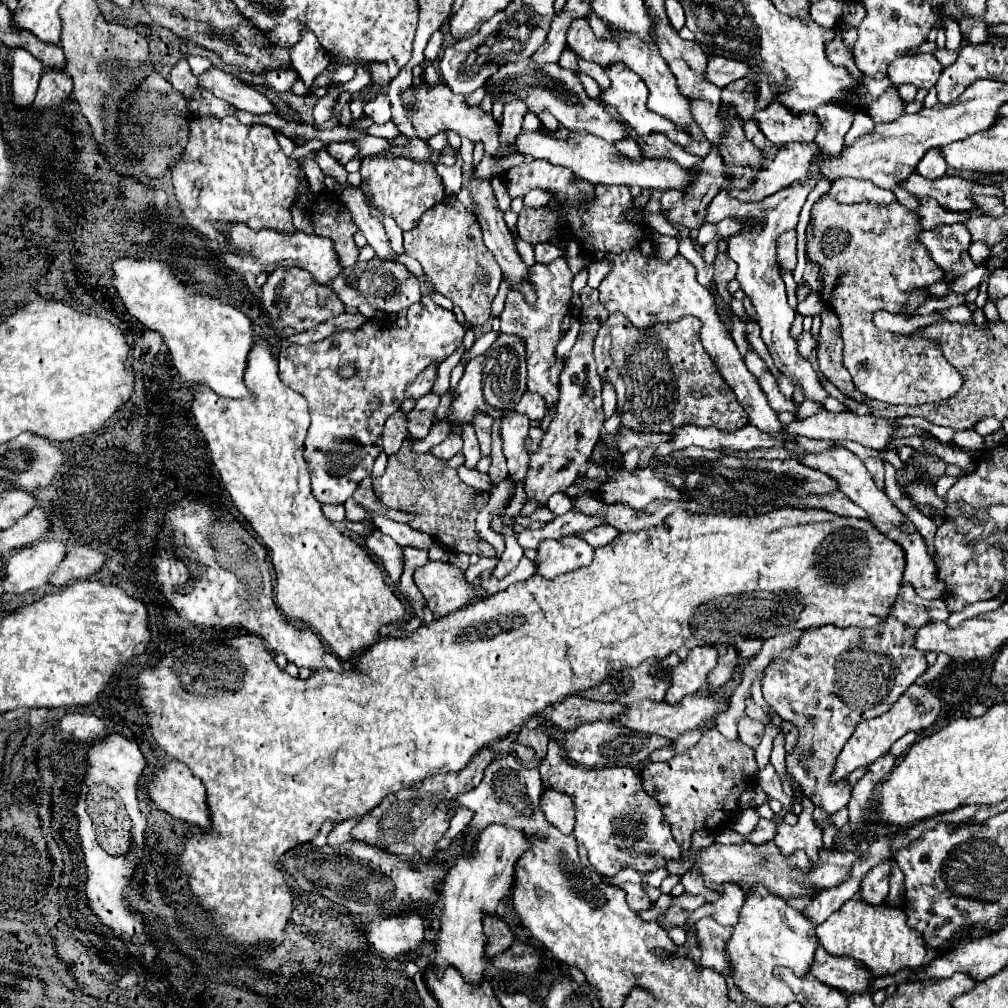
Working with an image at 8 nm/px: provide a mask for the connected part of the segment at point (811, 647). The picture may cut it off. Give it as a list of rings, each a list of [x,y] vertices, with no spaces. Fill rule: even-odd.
[[[902,584],[892,612],[880,626],[864,628],[860,638],[834,624],[826,624],[820,630],[810,628],[804,632],[798,646],[784,650],[766,666],[762,676],[762,694],[766,702],[782,720],[792,722],[800,730],[796,750],[786,756],[788,774],[792,774],[804,794],[828,814],[836,814],[848,804],[854,784],[866,774],[866,768],[858,768],[848,776],[848,784],[830,784],[828,778],[840,750],[860,722],[888,712],[928,668],[926,654],[912,644],[916,628],[932,620],[948,620],[948,616],[940,598],[924,600],[912,584]],[[806,750],[814,750],[814,756],[802,760]]]

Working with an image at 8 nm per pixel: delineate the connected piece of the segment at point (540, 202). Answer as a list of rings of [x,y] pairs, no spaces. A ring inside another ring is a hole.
[[[532,190],[528,192],[528,196],[524,196],[524,206],[528,208],[540,208],[540,206],[546,206],[550,200],[548,200],[548,192],[540,192],[540,190]]]

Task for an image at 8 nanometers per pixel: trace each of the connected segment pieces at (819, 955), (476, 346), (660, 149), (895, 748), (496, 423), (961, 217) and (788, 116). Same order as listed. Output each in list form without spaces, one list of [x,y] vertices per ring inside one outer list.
[[[818,946],[810,974],[820,982],[832,984],[844,992],[870,992],[874,976],[862,966],[864,964],[856,964],[844,956],[832,956],[822,946]]]
[[[490,330],[490,332],[486,332],[482,338],[478,338],[474,344],[472,344],[472,348],[470,350],[466,350],[464,352],[464,356],[462,356],[462,364],[466,364],[466,362],[470,362],[472,358],[476,358],[478,354],[482,354],[494,340],[498,338],[498,332],[494,332],[494,330]]]
[[[650,134],[644,138],[636,138],[636,140],[640,142],[646,158],[652,158],[652,160],[670,158],[670,160],[676,160],[682,168],[696,168],[696,164],[702,162],[700,156],[686,154],[684,148],[680,148],[678,144],[672,144],[672,140],[668,140],[668,136]]]
[[[908,732],[906,736],[902,736],[900,740],[896,740],[894,744],[892,744],[892,748],[890,748],[890,752],[894,754],[894,756],[902,756],[914,742],[916,742],[916,738],[918,738],[918,734],[916,732]]]
[[[501,417],[494,419],[491,432],[492,463],[488,475],[494,485],[502,481],[503,479],[506,479],[509,476],[508,469],[506,466],[506,459],[502,452],[502,441],[499,436],[500,424],[501,424]]]
[[[920,200],[920,222],[922,226],[928,228],[936,228],[940,224],[954,224],[954,222],[966,222],[970,220],[970,212],[948,212],[946,208],[940,208],[940,204],[936,204],[936,200]]]
[[[772,102],[768,110],[754,116],[760,130],[772,144],[790,144],[790,142],[812,142],[820,130],[820,122],[814,114],[794,114],[784,108],[780,102]]]

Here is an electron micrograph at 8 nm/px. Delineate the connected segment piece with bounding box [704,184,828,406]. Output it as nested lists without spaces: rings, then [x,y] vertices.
[[[796,184],[796,188],[784,188],[784,192],[776,192],[760,202],[745,203],[740,200],[732,200],[724,190],[716,194],[716,198],[708,204],[708,212],[704,216],[704,222],[716,224],[725,218],[742,219],[742,224],[746,226],[738,234],[730,236],[728,242],[728,256],[738,264],[736,280],[740,282],[742,290],[746,296],[752,300],[756,314],[758,314],[758,324],[762,328],[762,338],[772,354],[772,360],[776,368],[792,380],[794,386],[798,386],[804,392],[806,400],[816,400],[820,406],[826,402],[826,390],[822,386],[820,376],[814,372],[808,360],[800,358],[796,352],[796,340],[788,334],[796,312],[788,306],[788,296],[786,296],[786,286],[784,280],[780,278],[780,270],[776,266],[776,240],[780,234],[786,230],[794,230],[798,224],[800,210],[806,202],[806,196],[814,190],[816,184]]]

